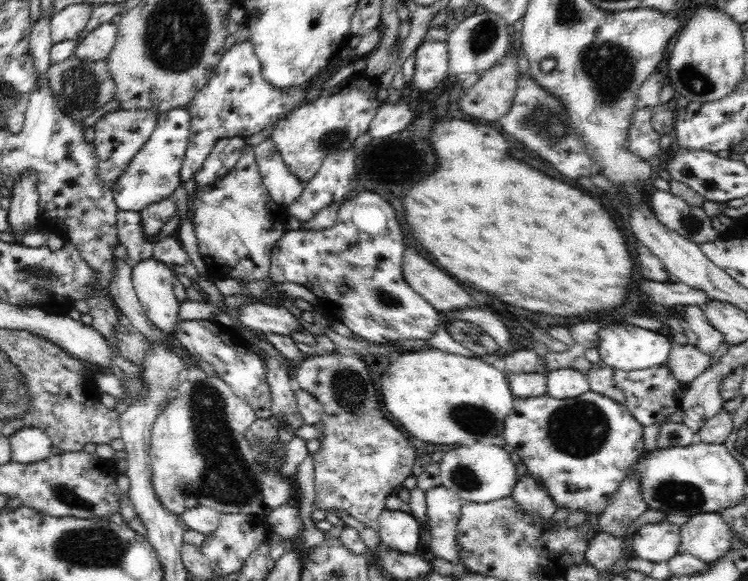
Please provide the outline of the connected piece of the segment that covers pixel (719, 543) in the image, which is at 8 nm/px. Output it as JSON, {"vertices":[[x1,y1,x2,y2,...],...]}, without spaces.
{"vertices":[[701,513,690,517,681,527,680,552,693,554,707,563,724,558,730,551,732,535,718,513]]}

